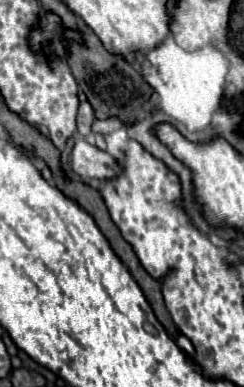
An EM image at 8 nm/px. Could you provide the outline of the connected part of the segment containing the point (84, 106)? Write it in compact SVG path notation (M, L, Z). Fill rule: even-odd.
M82 102L80 110L78 110L78 132L82 136L90 134L92 132L92 124L94 124L94 108L88 102Z

